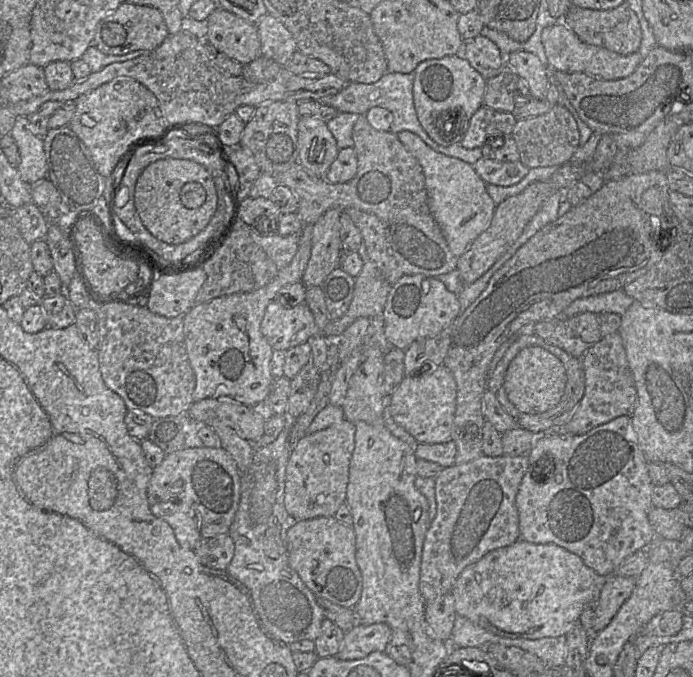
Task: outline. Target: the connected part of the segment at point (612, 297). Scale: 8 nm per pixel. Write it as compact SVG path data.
M620 288L612 292L575 299L565 308L562 316L569 318L583 312L596 314L613 312L622 315L634 301L633 297Z

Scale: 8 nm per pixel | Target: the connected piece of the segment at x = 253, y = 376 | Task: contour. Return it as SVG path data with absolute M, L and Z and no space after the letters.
M306 224L300 231L298 250L292 261L266 286L243 293L233 293L216 297L208 302L195 304L183 315L184 342L189 362L195 374L193 400L204 398L230 399L247 406L254 406L268 398L274 378L271 374L273 349L261 332L261 322L266 307L276 299L278 292L287 285L301 282L311 256L312 233L314 224Z

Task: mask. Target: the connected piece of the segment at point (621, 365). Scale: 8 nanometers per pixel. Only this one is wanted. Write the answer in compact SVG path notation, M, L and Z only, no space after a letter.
M619 331L604 335L590 345L582 357L582 366L585 373L583 397L568 423L560 430L571 435L585 434L622 415L630 416L637 400L635 382Z

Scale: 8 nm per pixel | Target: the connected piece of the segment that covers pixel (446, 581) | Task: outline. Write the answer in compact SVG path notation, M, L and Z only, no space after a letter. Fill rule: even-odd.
M480 455L464 464L442 468L435 477L436 515L427 529L420 563L419 592L429 604L450 592L460 573L486 553L511 545L519 539L519 519L515 504L521 480L529 468L527 455L489 457Z

